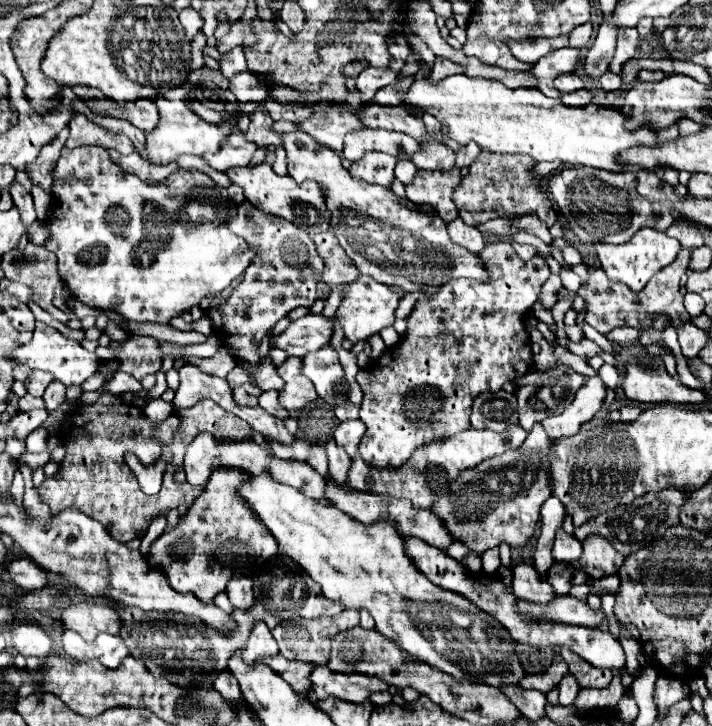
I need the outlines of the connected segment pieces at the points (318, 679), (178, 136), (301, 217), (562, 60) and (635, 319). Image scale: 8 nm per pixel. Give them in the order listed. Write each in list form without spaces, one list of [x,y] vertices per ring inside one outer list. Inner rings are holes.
[[[316,666],[310,674],[312,680],[312,692],[316,698],[340,698],[348,702],[364,702],[368,700],[370,692],[380,692],[388,690],[388,684],[370,678],[370,676],[346,676],[346,674],[330,670],[326,666]]]
[[[172,88],[172,90],[164,90],[154,96],[154,104],[158,108],[160,120],[158,120],[158,126],[150,134],[146,134],[146,146],[140,152],[148,160],[152,158],[154,164],[170,164],[180,154],[204,156],[208,152],[216,152],[216,150],[220,150],[222,138],[226,138],[230,134],[228,122],[210,124],[210,122],[202,120],[200,116],[196,116],[188,108],[188,104],[182,100],[182,92],[184,92],[184,88]]]
[[[270,154],[260,166],[256,168],[234,168],[228,172],[228,176],[232,178],[234,184],[240,184],[246,192],[248,202],[252,202],[256,208],[284,218],[292,224],[296,224],[298,228],[306,230],[308,234],[314,232],[326,232],[328,230],[328,222],[330,222],[330,210],[326,208],[326,196],[324,190],[320,188],[320,184],[316,182],[294,182],[289,175],[278,176],[272,170],[272,162],[274,162],[274,154]]]
[[[568,48],[568,52],[550,52],[548,56],[540,58],[534,64],[534,70],[530,74],[538,78],[540,92],[561,101],[563,94],[553,86],[554,78],[560,74],[572,74],[582,64],[582,60],[584,56],[582,56],[582,50],[578,48]]]
[[[590,270],[590,278],[586,284],[580,286],[578,294],[584,296],[586,304],[588,304],[588,314],[586,314],[586,322],[590,326],[594,326],[600,334],[608,334],[616,328],[624,328],[624,326],[632,326],[632,328],[640,328],[638,324],[652,324],[652,316],[654,314],[666,314],[672,318],[674,324],[682,324],[682,322],[690,322],[688,312],[684,310],[682,304],[682,296],[666,296],[660,294],[660,278],[652,278],[652,282],[642,290],[642,292],[632,292],[628,286],[620,284],[620,282],[612,282],[604,270]]]

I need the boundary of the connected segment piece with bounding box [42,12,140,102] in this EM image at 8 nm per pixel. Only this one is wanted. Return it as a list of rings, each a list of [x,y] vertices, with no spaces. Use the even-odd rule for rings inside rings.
[[[90,14],[74,16],[64,24],[48,42],[44,60],[42,60],[42,72],[56,80],[60,86],[92,86],[102,90],[108,98],[116,102],[135,102],[136,90],[140,84],[128,80],[128,76],[116,68],[114,58],[110,56],[108,48],[108,28],[104,28],[104,22],[90,20]],[[133,100],[133,101],[130,101]]]

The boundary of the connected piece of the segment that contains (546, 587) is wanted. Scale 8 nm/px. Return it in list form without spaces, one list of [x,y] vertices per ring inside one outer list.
[[[518,564],[512,574],[512,592],[518,598],[534,600],[534,602],[548,602],[554,598],[554,592],[548,580],[536,580],[530,564]]]

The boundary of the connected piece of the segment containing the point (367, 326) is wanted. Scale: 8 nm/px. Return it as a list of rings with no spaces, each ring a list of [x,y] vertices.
[[[360,276],[352,284],[348,284],[348,288],[342,294],[342,304],[336,310],[336,318],[342,324],[344,338],[356,344],[360,340],[370,338],[372,334],[380,332],[382,328],[392,326],[394,324],[394,310],[396,310],[402,296],[404,296],[404,292],[400,288],[380,284],[370,276]]]

